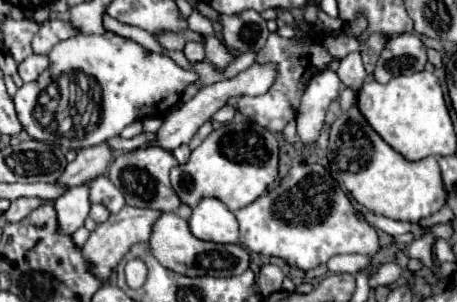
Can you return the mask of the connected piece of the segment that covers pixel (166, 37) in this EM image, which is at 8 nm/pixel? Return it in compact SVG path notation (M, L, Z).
M184 31L180 35L174 35L174 33L158 33L156 39L160 41L160 45L164 45L166 49L182 49L184 43L190 39L190 41L200 41L204 43L204 37L200 33L192 33L192 31Z

